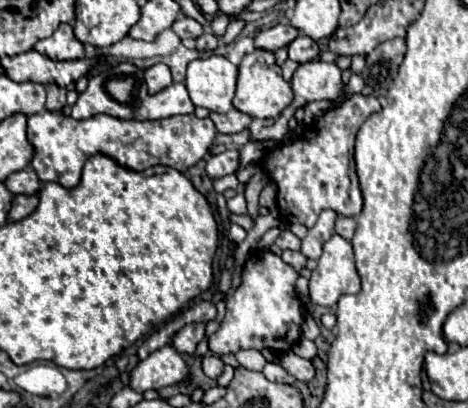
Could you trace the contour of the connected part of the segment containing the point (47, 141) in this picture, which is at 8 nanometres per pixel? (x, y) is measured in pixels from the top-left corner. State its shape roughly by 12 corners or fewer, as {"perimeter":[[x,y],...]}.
{"perimeter":[[194,114],[138,122],[28,116],[40,182],[70,190],[104,154],[186,172],[216,136]]}

